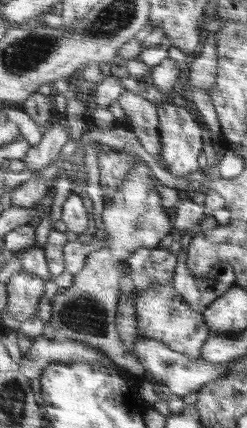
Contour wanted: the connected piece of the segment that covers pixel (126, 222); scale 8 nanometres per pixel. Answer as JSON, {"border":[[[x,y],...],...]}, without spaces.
{"border":[[[138,155],[134,156],[134,170],[128,173],[113,198],[104,198],[102,222],[106,239],[99,250],[92,251],[83,269],[73,275],[73,284],[58,288],[51,306],[51,319],[44,325],[42,335],[50,339],[77,340],[94,348],[101,348],[121,368],[132,376],[143,378],[147,370],[140,365],[134,353],[126,351],[116,330],[116,306],[120,296],[120,277],[123,266],[128,266],[127,258],[137,248],[157,248],[158,243],[172,233],[172,214],[162,208],[160,195],[150,174],[152,171]]]}

